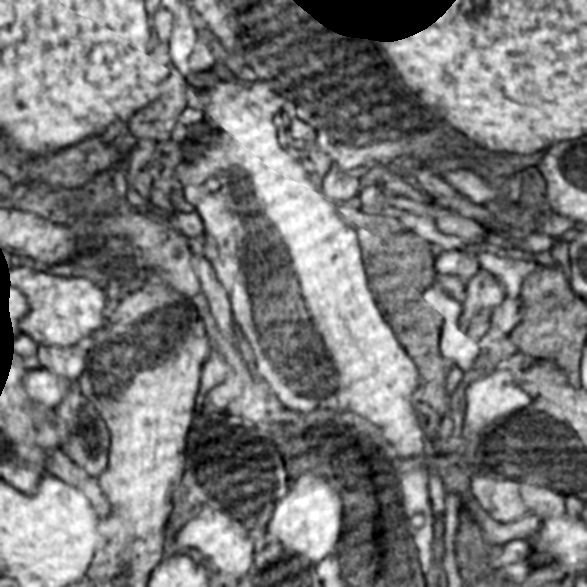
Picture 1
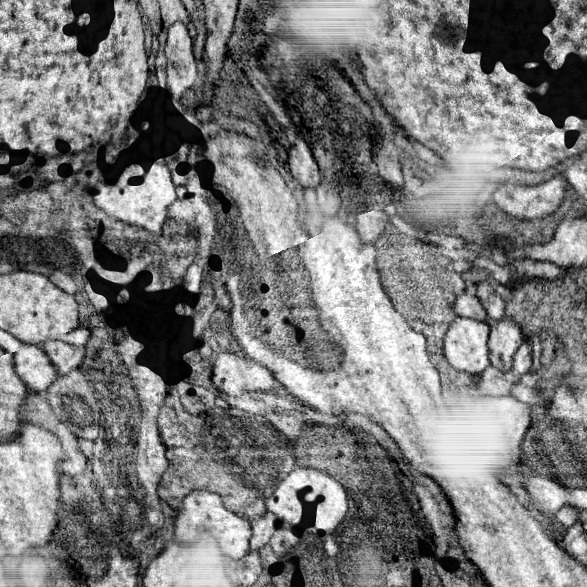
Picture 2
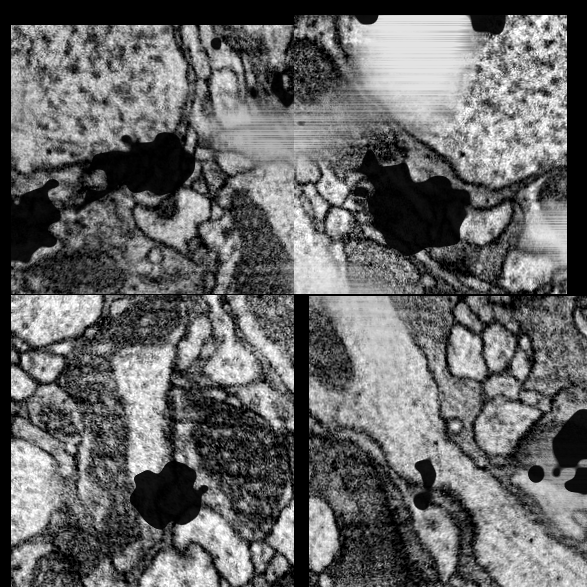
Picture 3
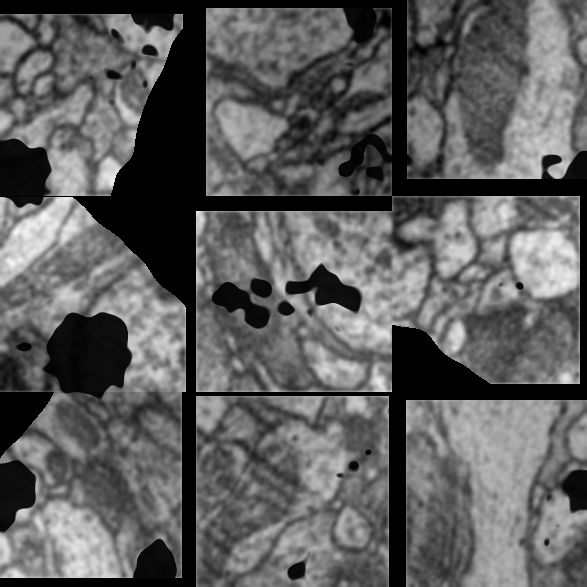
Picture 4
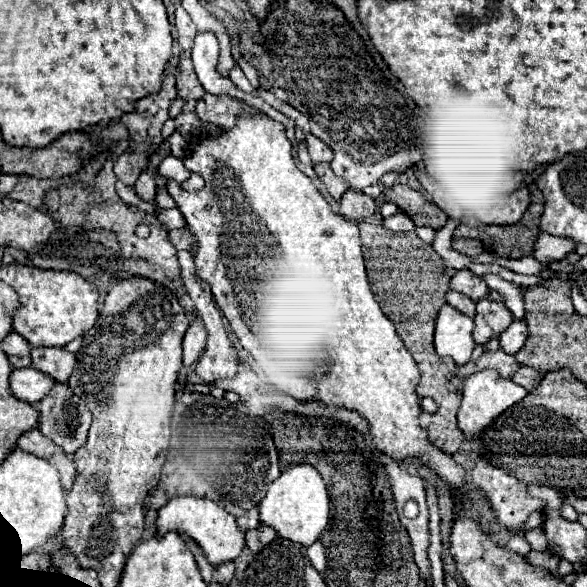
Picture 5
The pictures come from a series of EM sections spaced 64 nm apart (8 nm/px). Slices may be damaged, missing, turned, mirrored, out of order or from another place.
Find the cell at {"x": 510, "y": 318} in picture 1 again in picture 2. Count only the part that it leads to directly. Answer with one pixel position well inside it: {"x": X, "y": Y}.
{"x": 522, "y": 361}

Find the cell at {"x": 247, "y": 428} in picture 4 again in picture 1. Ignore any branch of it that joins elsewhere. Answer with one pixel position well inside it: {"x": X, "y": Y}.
{"x": 68, "y": 361}

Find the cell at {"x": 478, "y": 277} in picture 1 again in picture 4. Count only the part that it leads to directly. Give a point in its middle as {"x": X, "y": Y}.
{"x": 39, "y": 62}

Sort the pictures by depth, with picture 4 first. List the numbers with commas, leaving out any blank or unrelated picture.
4, 2, 3, 5, 1

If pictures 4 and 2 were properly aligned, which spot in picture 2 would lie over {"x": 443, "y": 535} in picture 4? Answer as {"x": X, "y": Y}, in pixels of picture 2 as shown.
{"x": 401, "y": 507}

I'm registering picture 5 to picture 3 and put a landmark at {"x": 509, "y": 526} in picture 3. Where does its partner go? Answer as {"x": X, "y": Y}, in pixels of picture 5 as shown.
{"x": 473, "y": 526}

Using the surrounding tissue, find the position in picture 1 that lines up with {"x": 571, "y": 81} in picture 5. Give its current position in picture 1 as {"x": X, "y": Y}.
{"x": 558, "y": 78}

